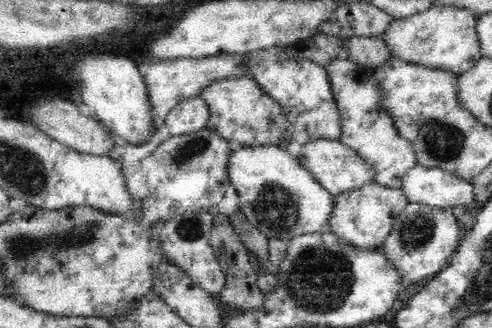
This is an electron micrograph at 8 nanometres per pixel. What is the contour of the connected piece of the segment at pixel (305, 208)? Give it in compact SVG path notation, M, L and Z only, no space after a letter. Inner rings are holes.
M278 143L233 145L226 162L225 174L228 176L229 185L239 195L240 209L248 216L250 223L266 233L269 238L279 237L287 240L292 235L327 230L326 223L334 199L314 181L314 178L285 149L285 146Z

